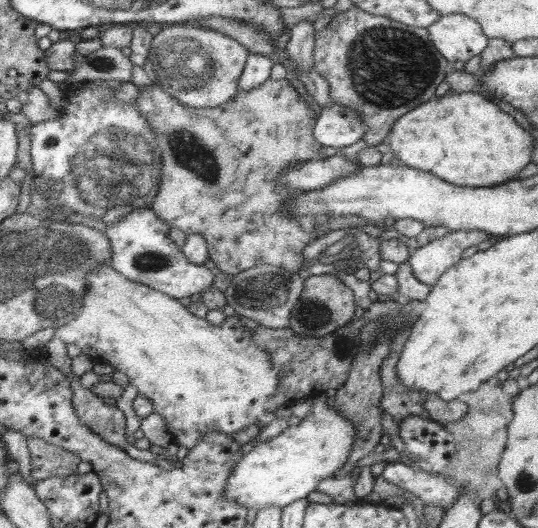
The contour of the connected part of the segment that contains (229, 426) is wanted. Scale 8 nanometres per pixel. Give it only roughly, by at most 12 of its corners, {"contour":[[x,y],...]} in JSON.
{"contour":[[108,262],[61,345],[127,374],[190,451],[268,413],[283,378]]}

